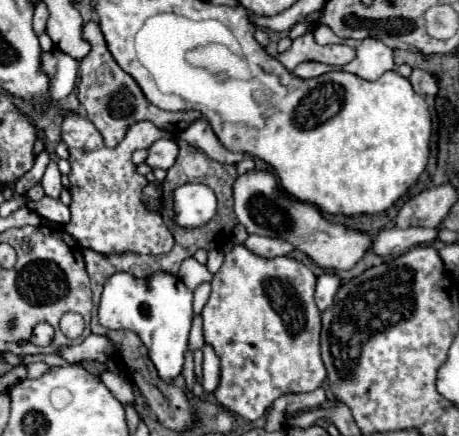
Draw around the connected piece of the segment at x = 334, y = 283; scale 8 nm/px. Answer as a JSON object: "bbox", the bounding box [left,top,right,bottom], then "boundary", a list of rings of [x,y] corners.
{"bbox":[315,272,341,312],"boundary":[[[325,272],[317,278],[317,286],[315,286],[315,302],[317,302],[317,308],[323,312],[327,310],[331,304],[333,304],[333,298],[337,294],[341,286],[341,278],[333,272]]]}

